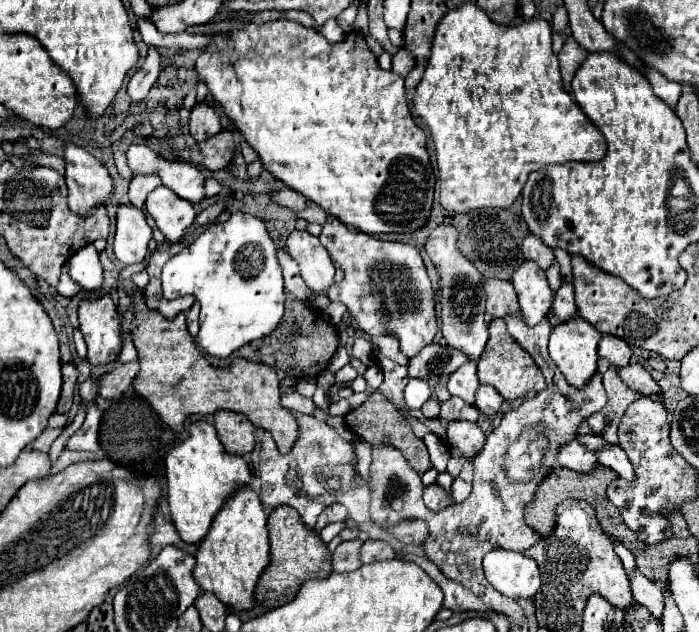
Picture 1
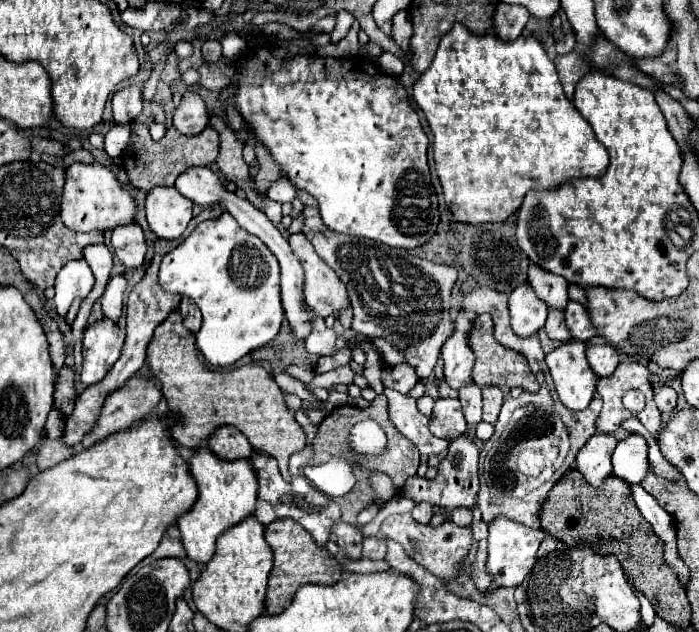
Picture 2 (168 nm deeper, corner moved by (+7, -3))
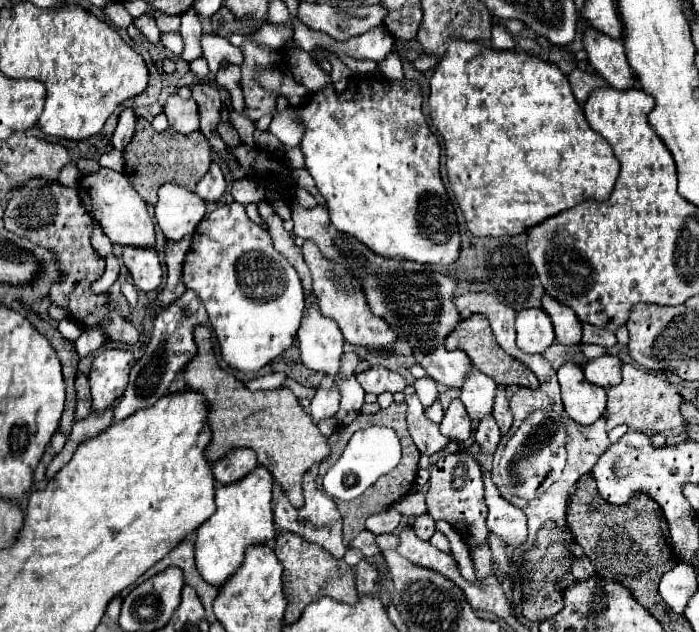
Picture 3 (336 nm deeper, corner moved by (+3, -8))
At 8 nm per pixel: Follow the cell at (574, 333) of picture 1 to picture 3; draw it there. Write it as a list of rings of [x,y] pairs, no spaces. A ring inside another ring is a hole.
[[[563,364],[557,370],[557,376],[561,384],[563,406],[571,420],[589,426],[605,414],[607,394],[603,388],[595,388],[585,380],[581,366]]]

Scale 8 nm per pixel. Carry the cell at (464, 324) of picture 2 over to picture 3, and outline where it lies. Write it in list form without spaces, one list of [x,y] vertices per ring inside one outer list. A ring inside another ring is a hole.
[[[477,368],[467,378],[469,380],[465,380],[459,398],[465,404],[471,420],[479,422],[493,412],[493,400],[497,394],[497,384],[489,376],[481,374]]]

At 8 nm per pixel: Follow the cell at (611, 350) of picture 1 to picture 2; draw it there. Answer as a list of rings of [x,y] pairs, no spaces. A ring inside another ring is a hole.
[[[595,341],[587,347],[587,361],[599,377],[609,377],[619,365],[619,353],[615,347],[603,341]]]

